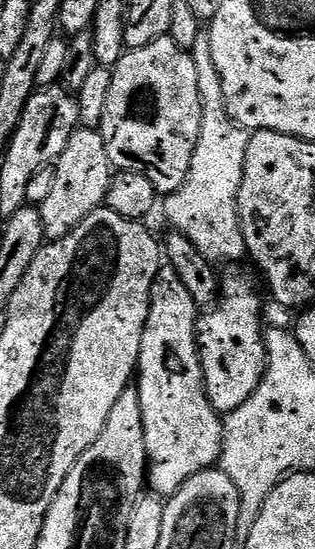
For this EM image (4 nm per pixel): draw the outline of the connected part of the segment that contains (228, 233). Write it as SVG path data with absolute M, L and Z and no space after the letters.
M200 35L193 50L197 63L197 87L201 91L201 135L197 139L197 147L193 151L193 163L189 163L189 175L185 175L185 183L175 193L166 194L161 205L161 213L171 220L170 228L176 233L183 233L201 251L206 261L239 261L247 257L245 235L239 222L239 188L245 171L245 151L251 142L251 133L242 129L229 115L225 107L225 91L221 91L221 75L217 75L217 66L213 63L210 36Z

